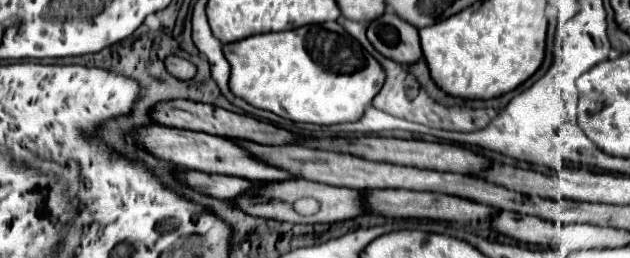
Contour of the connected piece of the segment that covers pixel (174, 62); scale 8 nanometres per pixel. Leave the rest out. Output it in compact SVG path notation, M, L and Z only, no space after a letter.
M176 55L166 57L166 59L164 59L164 65L166 65L166 71L168 71L172 77L182 79L182 81L188 81L188 79L192 79L192 77L196 75L196 67L194 67L190 61L186 61L186 59L182 59L182 57L176 57Z

